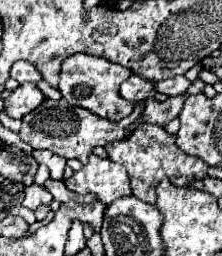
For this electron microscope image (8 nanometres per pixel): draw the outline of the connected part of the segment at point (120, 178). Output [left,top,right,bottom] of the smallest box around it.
[64,154,132,206]

